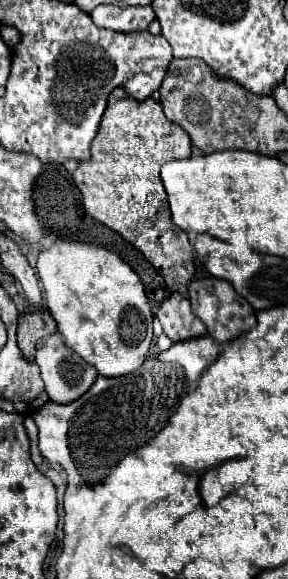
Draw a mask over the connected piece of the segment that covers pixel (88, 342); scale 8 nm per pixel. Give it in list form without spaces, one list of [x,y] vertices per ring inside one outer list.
[[[59,238],[38,256],[44,300],[68,348],[92,364],[100,376],[118,378],[140,368],[152,344],[152,312],[136,272],[116,254]]]

